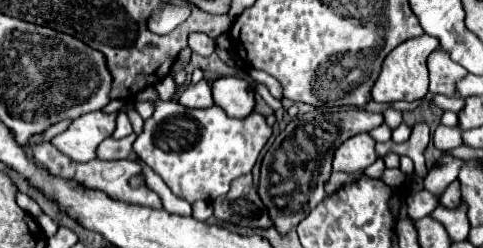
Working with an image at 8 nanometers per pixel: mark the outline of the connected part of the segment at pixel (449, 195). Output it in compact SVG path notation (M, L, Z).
M455 181L441 195L441 205L447 207L447 209L455 209L455 207L459 207L459 203L461 203L461 199L459 199L459 183Z

